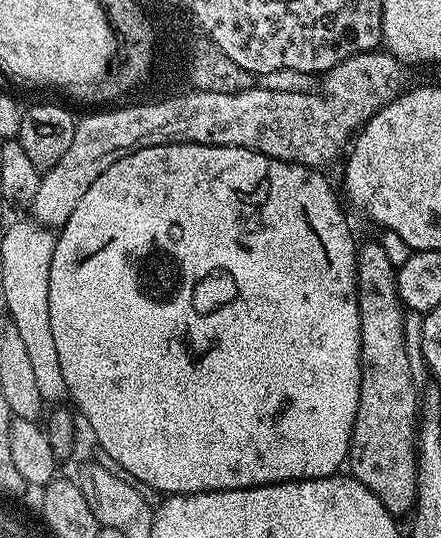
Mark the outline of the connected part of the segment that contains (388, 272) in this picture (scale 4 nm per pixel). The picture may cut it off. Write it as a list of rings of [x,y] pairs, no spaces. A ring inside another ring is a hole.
[[[372,240],[356,251],[356,299],[360,317],[360,399],[346,463],[356,478],[394,516],[407,515],[416,504],[414,434],[408,431],[408,369],[404,339],[405,309],[398,296],[397,266],[390,264],[386,248]]]

